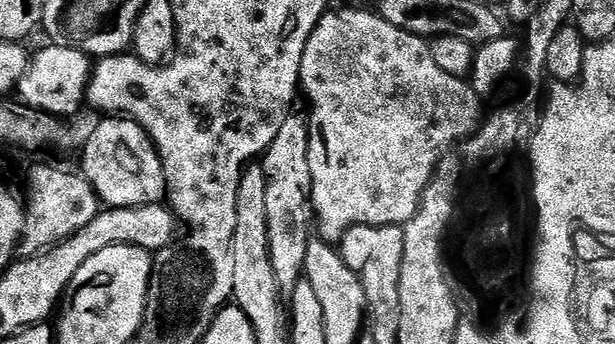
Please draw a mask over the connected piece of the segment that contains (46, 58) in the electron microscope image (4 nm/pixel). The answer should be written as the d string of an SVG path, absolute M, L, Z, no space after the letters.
M51 43L45 44L45 49L40 49L28 62L28 70L25 71L23 79L20 80L18 86L18 94L25 106L30 109L41 109L43 113L50 113L53 117L61 119L69 119L83 106L86 101L88 91L88 83L92 80L92 70L94 68L93 58L87 53L78 51L77 49L67 49L61 45Z

